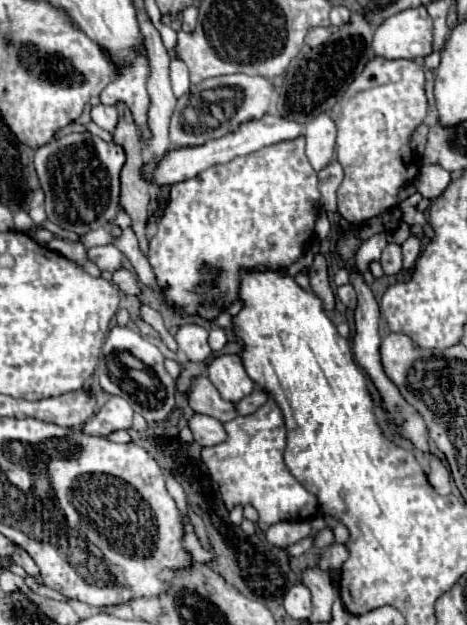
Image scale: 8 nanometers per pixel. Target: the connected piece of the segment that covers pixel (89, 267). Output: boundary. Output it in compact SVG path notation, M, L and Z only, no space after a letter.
M54 237L48 247L68 259L74 259L76 263L80 263L84 267L84 271L92 277L100 277L100 269L94 265L94 261L88 257L88 249L82 245L82 243L72 243L72 241L66 241L66 239L60 239L60 237Z

